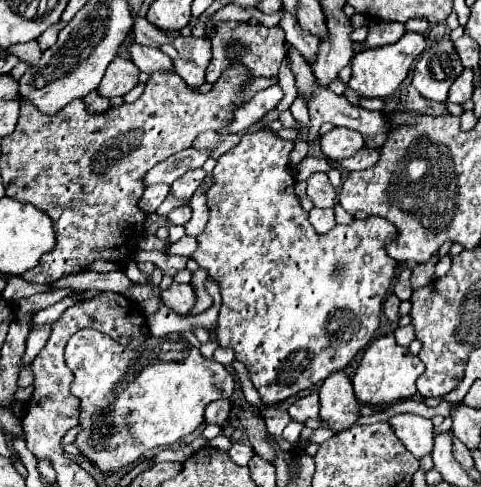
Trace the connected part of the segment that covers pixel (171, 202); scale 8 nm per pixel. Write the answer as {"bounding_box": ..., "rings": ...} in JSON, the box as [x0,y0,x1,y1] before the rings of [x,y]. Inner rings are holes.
{"bounding_box":[156,192,190,217],"rings":[[[169,192],[169,195],[166,197],[166,200],[158,207],[156,213],[159,216],[168,217],[169,213],[178,206],[184,206],[190,204],[190,200],[180,201],[172,195],[172,192]]]}

